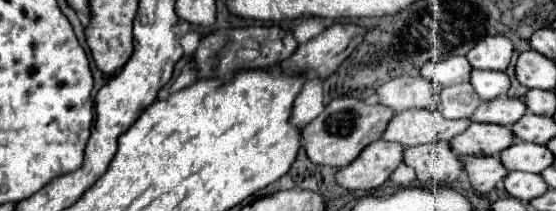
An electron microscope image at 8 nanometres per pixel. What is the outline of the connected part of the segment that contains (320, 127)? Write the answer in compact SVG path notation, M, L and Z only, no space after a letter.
M337 98L331 100L325 110L305 126L303 138L305 138L305 152L313 164L325 164L333 168L343 168L351 164L361 150L379 140L381 132L387 128L387 122L391 120L393 110L381 108L381 104L365 104L363 100L355 98Z

